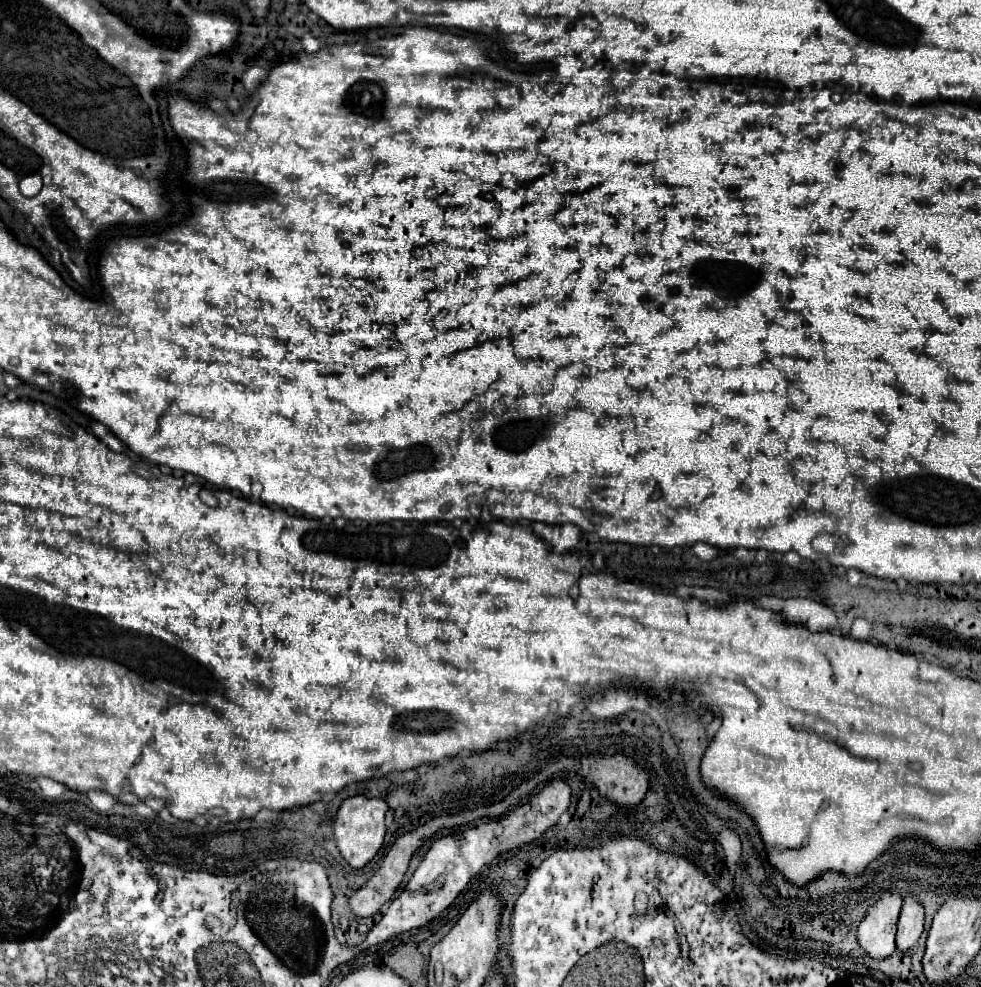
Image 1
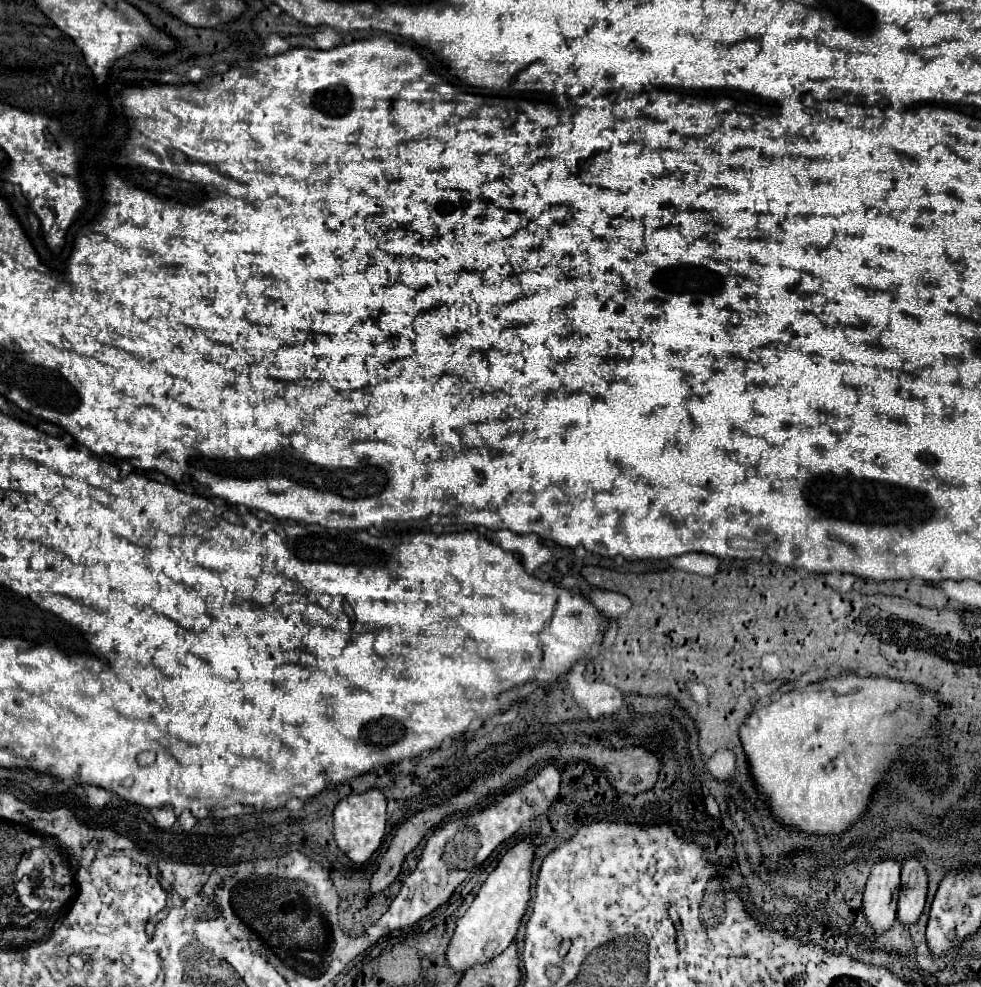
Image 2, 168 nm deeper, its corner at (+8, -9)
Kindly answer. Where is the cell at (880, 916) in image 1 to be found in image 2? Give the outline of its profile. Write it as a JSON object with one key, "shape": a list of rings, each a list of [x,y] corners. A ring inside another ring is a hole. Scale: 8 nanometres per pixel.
{"shape":[[[895,856],[877,860],[871,868],[863,894],[863,914],[877,932],[889,930],[895,922],[899,876],[901,876],[901,860]]]}

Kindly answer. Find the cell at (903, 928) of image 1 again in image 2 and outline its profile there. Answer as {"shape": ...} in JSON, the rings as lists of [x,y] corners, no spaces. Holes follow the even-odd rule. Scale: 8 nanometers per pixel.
{"shape":[[[919,854],[907,856],[901,870],[901,892],[897,920],[903,926],[913,926],[921,916],[927,898],[927,870],[921,866]]]}

